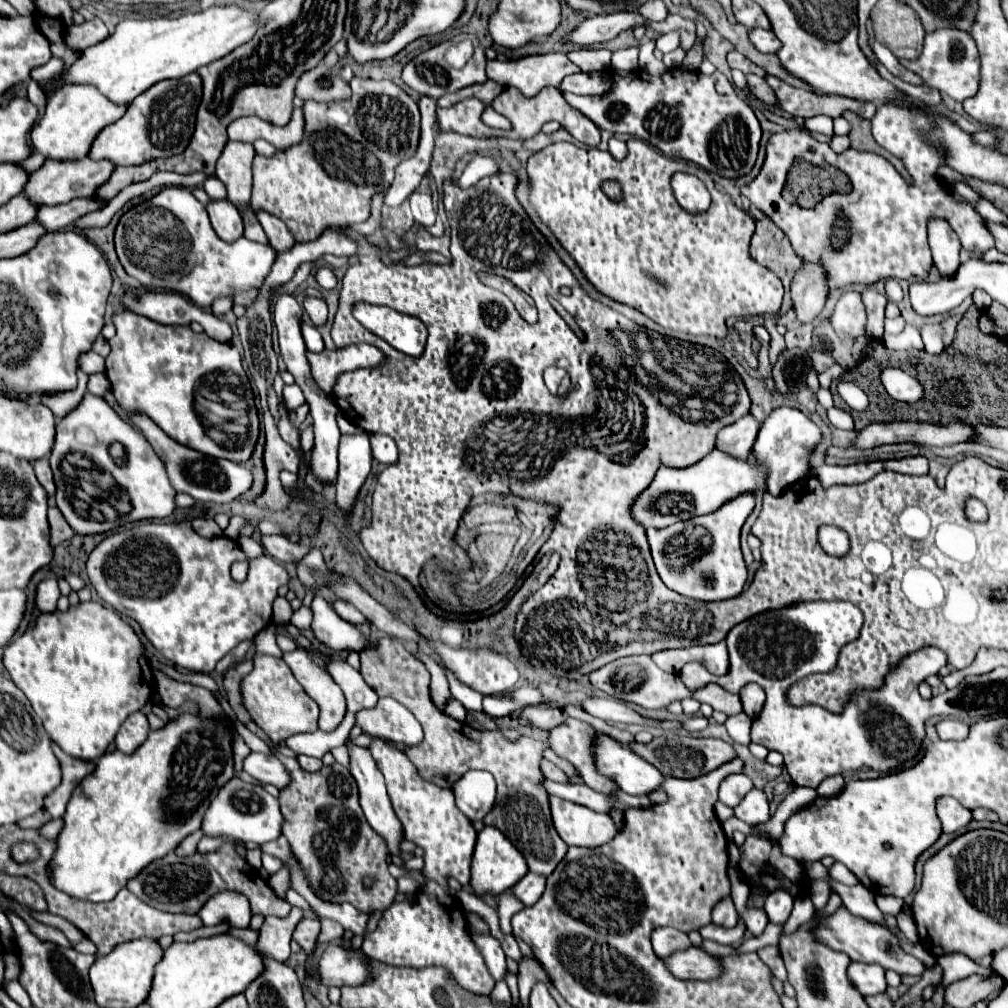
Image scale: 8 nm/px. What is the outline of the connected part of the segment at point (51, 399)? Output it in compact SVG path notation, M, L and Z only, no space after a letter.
M78 371L78 385L76 385L76 389L72 389L68 393L44 393L40 397L40 401L52 409L54 417L62 419L66 413L76 409L76 405L80 405L82 397L86 393L86 381L88 381L88 375Z

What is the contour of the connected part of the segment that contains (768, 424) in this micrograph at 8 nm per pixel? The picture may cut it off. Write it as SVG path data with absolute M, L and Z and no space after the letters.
M778 407L770 413L770 417L760 427L756 443L752 447L754 459L762 461L762 465L766 465L768 493L778 497L788 485L796 483L798 479L802 479L810 471L808 469L808 457L810 457L812 447L818 441L820 441L820 429L802 411L790 409L790 407Z

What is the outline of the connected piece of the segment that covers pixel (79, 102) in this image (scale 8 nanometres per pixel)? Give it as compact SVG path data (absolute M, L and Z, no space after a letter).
M66 85L48 97L44 119L32 129L32 143L46 159L74 161L88 155L94 137L110 123L120 119L126 105L112 105L92 85Z

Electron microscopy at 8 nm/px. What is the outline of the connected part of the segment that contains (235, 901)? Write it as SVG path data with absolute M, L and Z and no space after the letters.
M222 891L198 911L198 917L202 919L204 925L222 925L228 923L230 927L246 929L252 917L250 903L244 895L234 893L234 891Z

